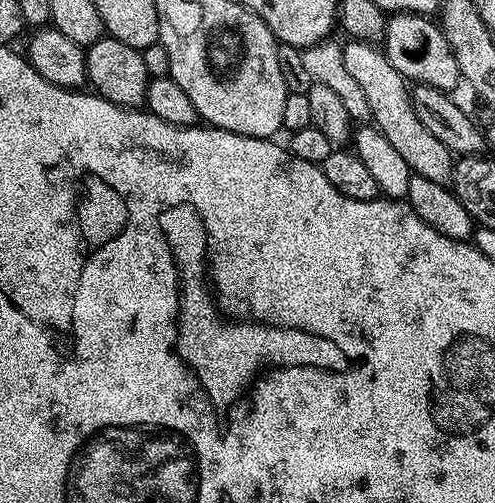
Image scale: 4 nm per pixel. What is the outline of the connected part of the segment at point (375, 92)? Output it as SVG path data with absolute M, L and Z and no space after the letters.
M354 39L345 42L343 48L346 69L362 88L370 104L371 122L382 133L382 137L386 137L390 146L404 158L406 165L410 165L413 175L421 175L428 181L438 181L438 185L443 187L449 186L454 179L456 159L452 151L446 149L446 145L442 145L442 141L438 141L438 137L434 137L426 125L422 125L418 113L414 113L409 80L394 69L377 44Z

